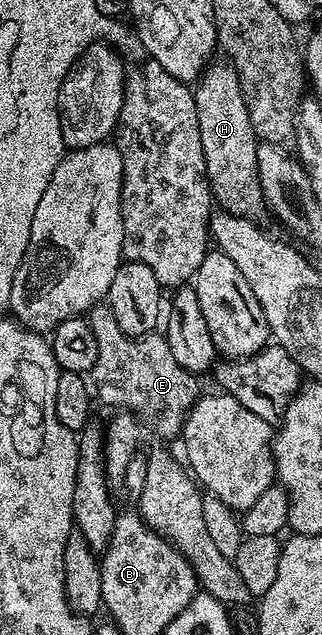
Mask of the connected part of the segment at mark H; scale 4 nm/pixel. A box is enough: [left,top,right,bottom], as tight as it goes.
[193,62,264,221]

